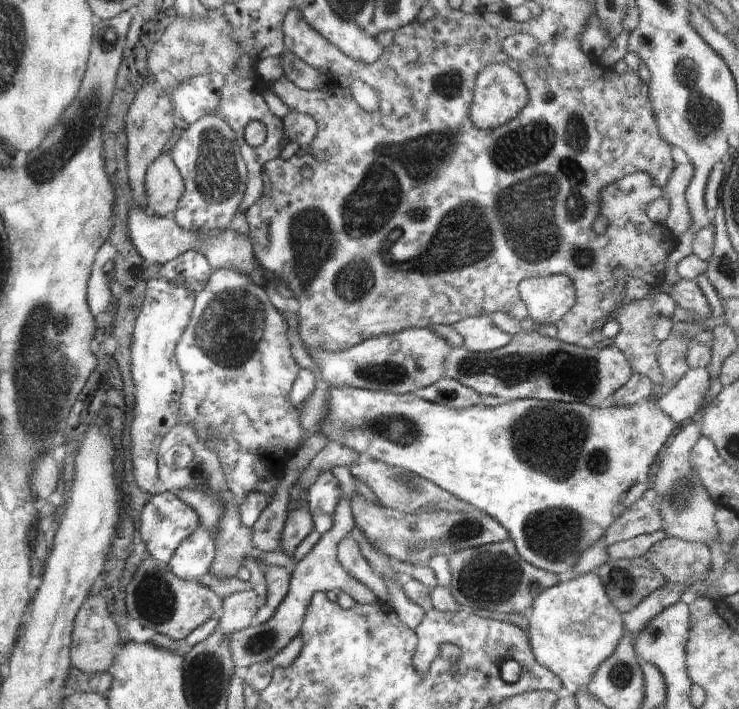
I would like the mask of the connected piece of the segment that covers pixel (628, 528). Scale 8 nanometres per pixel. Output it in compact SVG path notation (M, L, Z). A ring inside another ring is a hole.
M648 489L606 529L603 542L611 545L626 539L647 535L663 528L658 493Z

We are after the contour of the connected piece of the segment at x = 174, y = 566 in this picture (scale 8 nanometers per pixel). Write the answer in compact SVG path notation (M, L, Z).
M200 524L178 545L166 568L178 578L200 582L201 578L209 572L214 559L214 535Z

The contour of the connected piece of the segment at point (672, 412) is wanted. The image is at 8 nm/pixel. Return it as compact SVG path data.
M706 368L688 369L668 392L662 394L657 405L675 422L698 417L705 406L704 396L710 386Z

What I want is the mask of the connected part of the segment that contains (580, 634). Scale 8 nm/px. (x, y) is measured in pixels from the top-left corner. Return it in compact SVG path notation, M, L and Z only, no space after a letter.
M595 571L555 584L534 599L528 614L535 659L558 676L566 690L580 693L625 634L623 615L611 603Z

